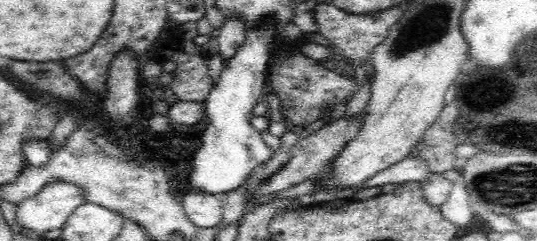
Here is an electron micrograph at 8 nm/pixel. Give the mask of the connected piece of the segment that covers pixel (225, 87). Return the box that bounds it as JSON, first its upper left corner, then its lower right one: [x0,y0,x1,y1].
[189,17,275,194]

